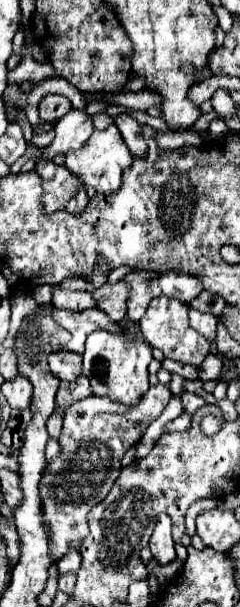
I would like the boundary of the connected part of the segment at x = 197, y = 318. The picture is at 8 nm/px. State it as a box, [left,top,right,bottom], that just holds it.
[189,307,217,341]

